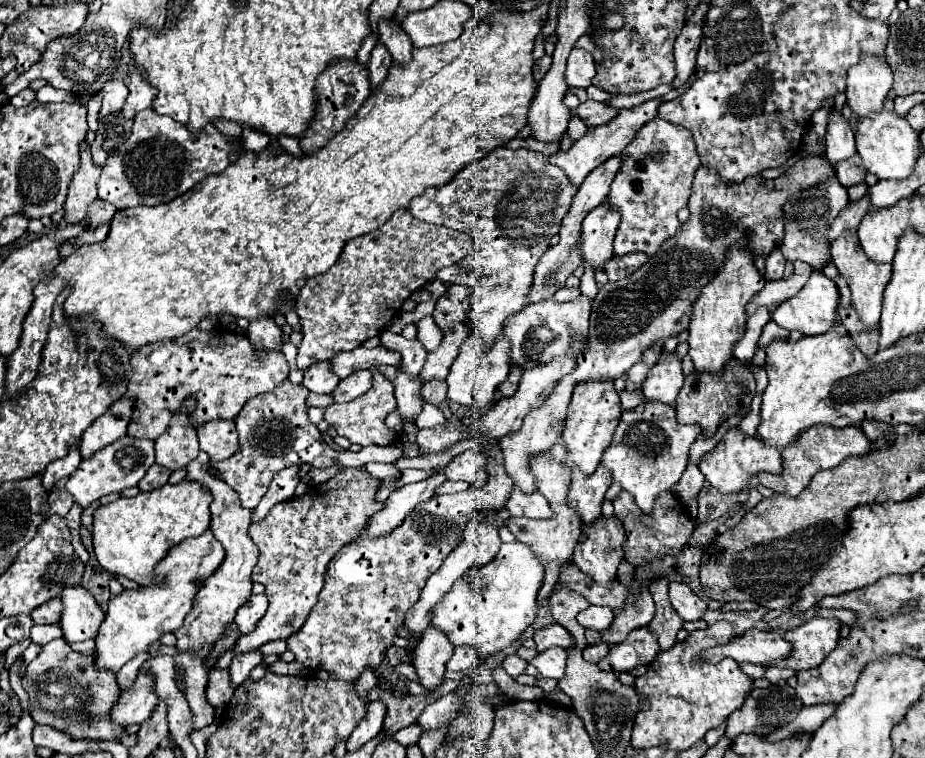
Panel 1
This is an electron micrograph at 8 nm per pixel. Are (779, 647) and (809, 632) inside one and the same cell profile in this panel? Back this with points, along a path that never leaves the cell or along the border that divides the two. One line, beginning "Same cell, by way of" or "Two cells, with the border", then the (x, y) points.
Two cells, with the border (775, 665), (777, 662), (786, 660), (793, 651), (793, 645), (788, 640), (785, 640), (783, 632)

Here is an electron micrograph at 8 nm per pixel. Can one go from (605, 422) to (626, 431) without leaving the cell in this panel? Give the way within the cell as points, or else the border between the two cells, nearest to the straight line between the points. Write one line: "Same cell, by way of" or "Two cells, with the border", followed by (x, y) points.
Two cells, with the border (600, 465), (605, 450), (611, 445), (613, 434), (619, 425), (622, 412)

